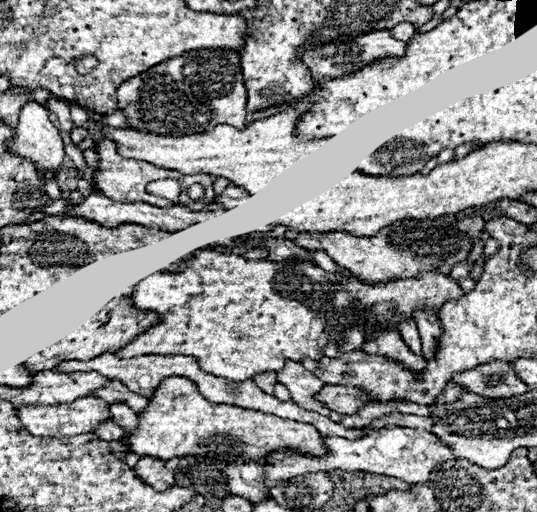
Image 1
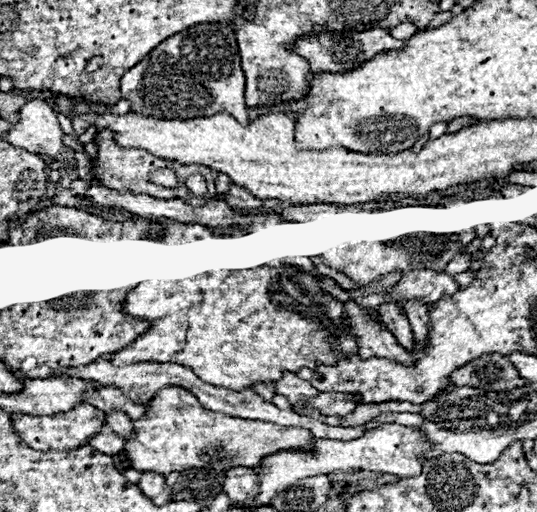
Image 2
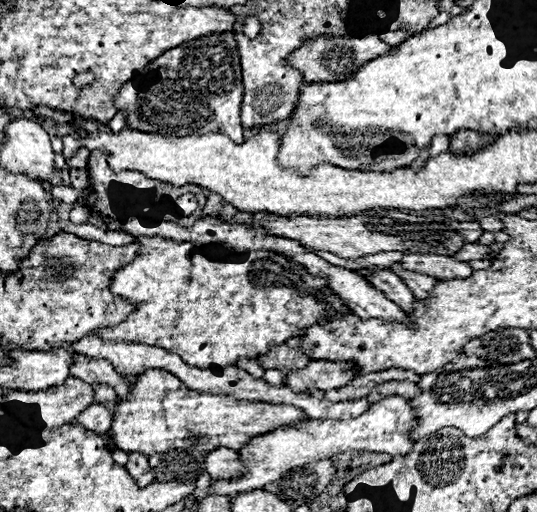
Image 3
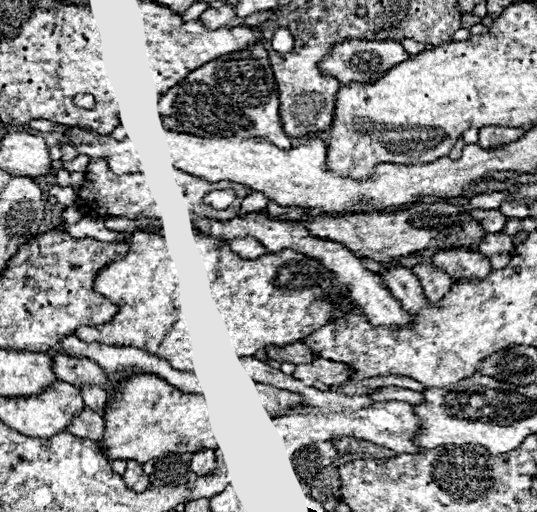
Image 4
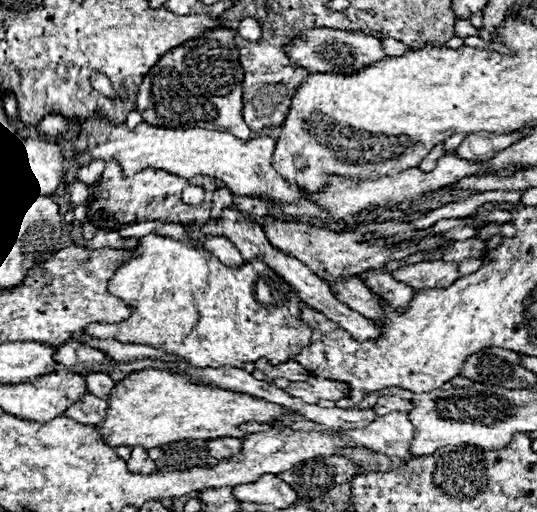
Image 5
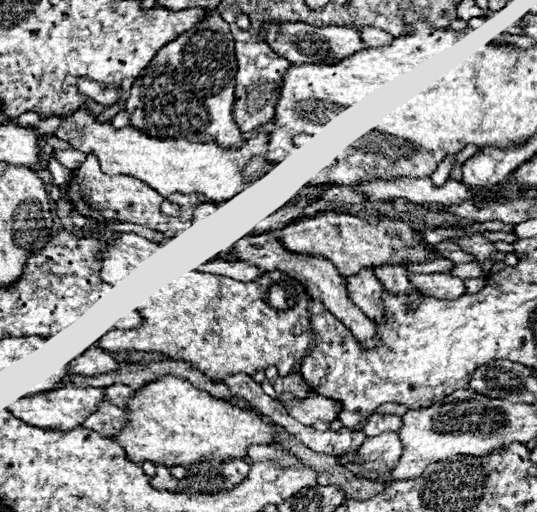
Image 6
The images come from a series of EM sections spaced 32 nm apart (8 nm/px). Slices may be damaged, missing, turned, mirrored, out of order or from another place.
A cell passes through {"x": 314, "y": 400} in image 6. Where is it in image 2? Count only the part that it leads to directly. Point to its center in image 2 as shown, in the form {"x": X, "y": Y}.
{"x": 333, "y": 404}

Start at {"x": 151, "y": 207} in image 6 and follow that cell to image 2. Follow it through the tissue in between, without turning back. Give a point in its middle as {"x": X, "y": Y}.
{"x": 124, "y": 170}

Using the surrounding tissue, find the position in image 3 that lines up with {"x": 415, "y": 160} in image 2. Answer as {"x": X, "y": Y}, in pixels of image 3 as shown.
{"x": 412, "y": 178}

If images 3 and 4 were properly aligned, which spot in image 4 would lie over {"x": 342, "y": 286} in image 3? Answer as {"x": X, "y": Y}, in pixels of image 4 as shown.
{"x": 366, "y": 293}

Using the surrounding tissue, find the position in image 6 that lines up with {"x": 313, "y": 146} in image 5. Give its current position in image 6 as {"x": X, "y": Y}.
{"x": 314, "y": 124}

